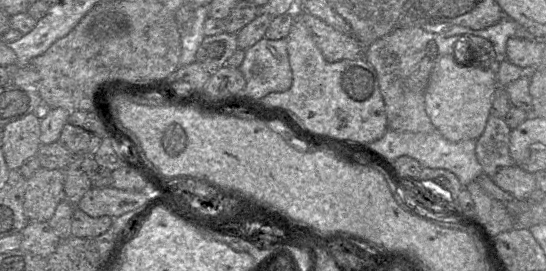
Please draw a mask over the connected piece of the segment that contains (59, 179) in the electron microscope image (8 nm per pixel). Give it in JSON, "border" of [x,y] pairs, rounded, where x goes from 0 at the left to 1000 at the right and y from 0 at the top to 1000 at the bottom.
{"border":[[[71,620],[55,657],[48,657],[44,775],[53,815],[88,819],[106,753],[115,738],[117,627]]]}

